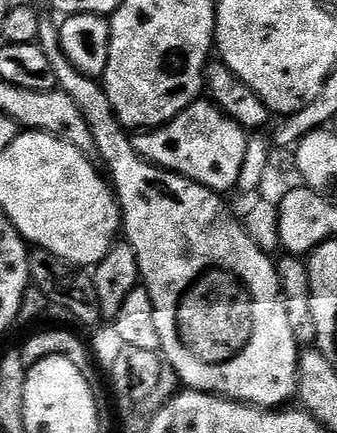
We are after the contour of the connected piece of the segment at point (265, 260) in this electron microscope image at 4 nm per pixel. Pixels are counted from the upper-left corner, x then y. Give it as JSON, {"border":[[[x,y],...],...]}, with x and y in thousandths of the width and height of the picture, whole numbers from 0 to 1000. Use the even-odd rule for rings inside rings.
{"border":[[[125,48],[119,53],[107,104],[119,106],[122,118],[139,129],[139,139],[151,139],[151,166],[163,166],[163,185],[169,199],[187,212],[199,212],[199,222],[211,222],[211,231],[223,231],[226,245],[234,247],[234,259],[246,259],[246,268],[258,277],[258,286],[270,296],[270,314],[288,335],[285,358],[312,372],[309,390],[318,395],[320,413],[347,450],[347,473],[359,478],[359,510],[365,515],[365,550],[380,559],[386,573],[401,582],[401,591],[412,600],[412,628],[418,630],[415,649],[424,654],[424,667],[448,684],[448,702],[460,711],[460,760],[472,764],[472,794],[478,797],[475,815],[484,820],[487,834],[496,838],[499,852],[513,855],[528,875],[564,901],[596,901],[605,910],[641,910],[665,915],[682,924],[724,928],[745,938],[766,942],[834,942],[858,928],[866,919],[884,917],[881,898],[881,841],[887,834],[887,792],[875,767],[864,767],[864,730],[852,730],[852,702],[846,700],[846,681],[834,674],[834,635],[810,596],[795,584],[772,577],[769,564],[757,564],[757,554],[745,550],[724,522],[685,492],[682,478],[668,478],[668,467],[653,446],[638,439],[617,439],[608,430],[596,430],[585,420],[567,418],[561,411],[543,409],[540,402],[513,402],[504,393],[490,393],[478,383],[442,374],[433,365],[418,365],[412,351],[401,351],[395,339],[395,319],[377,307],[374,293],[362,291],[359,279],[335,266],[329,249],[329,231],[312,219],[303,192],[285,180],[264,180],[246,166],[234,166],[234,157],[223,157],[223,148],[211,148],[211,139],[199,139],[199,129],[181,109],[181,72],[166,58]],[[632,614],[680,614],[697,628],[709,628],[733,656],[745,661],[745,674],[757,684],[757,776],[733,776],[733,781],[525,781],[519,767],[519,707],[525,707],[525,688],[531,674],[555,674],[567,665],[567,656],[579,647],[602,647],[602,637],[632,619]]]}

